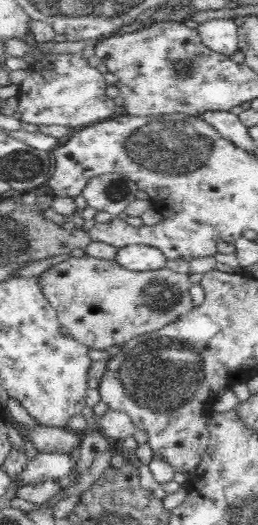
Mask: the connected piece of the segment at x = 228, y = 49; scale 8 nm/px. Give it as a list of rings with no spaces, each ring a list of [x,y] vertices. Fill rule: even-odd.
[[[233,18],[209,20],[201,23],[197,30],[201,42],[212,51],[230,56],[239,50],[239,31]]]

